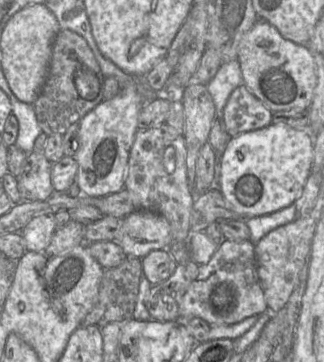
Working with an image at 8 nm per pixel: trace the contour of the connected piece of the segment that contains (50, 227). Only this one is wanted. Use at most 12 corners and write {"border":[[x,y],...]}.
{"border":[[56,213],[35,216],[21,231],[26,251],[44,252]]}

